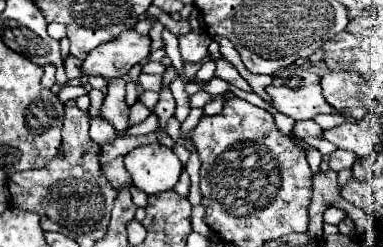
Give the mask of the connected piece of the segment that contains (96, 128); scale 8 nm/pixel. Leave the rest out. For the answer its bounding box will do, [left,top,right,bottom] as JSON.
[89,118,117,146]

